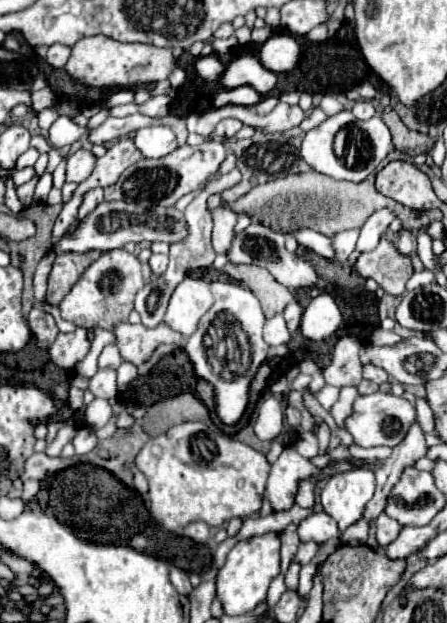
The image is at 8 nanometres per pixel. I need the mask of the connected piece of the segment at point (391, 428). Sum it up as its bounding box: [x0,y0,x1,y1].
[345,392,415,448]

